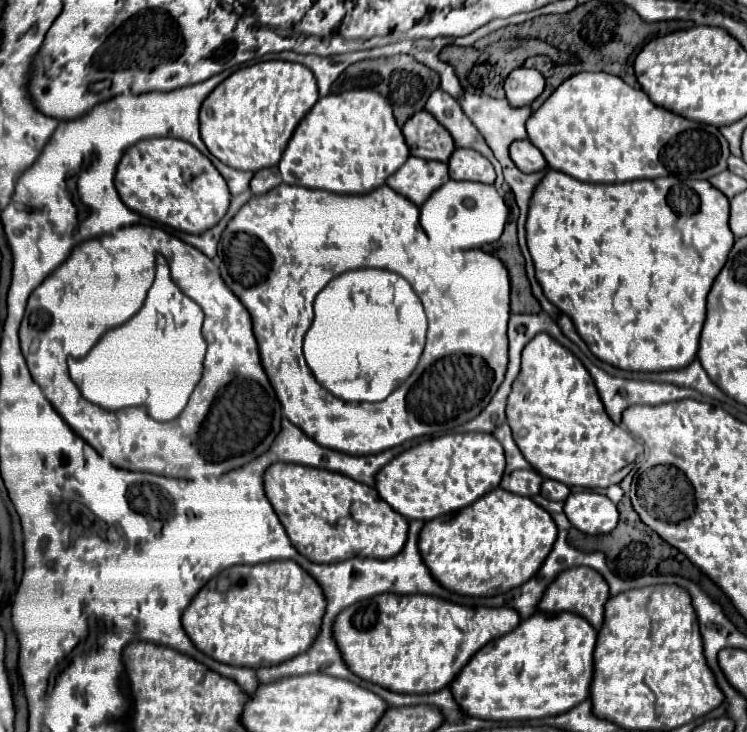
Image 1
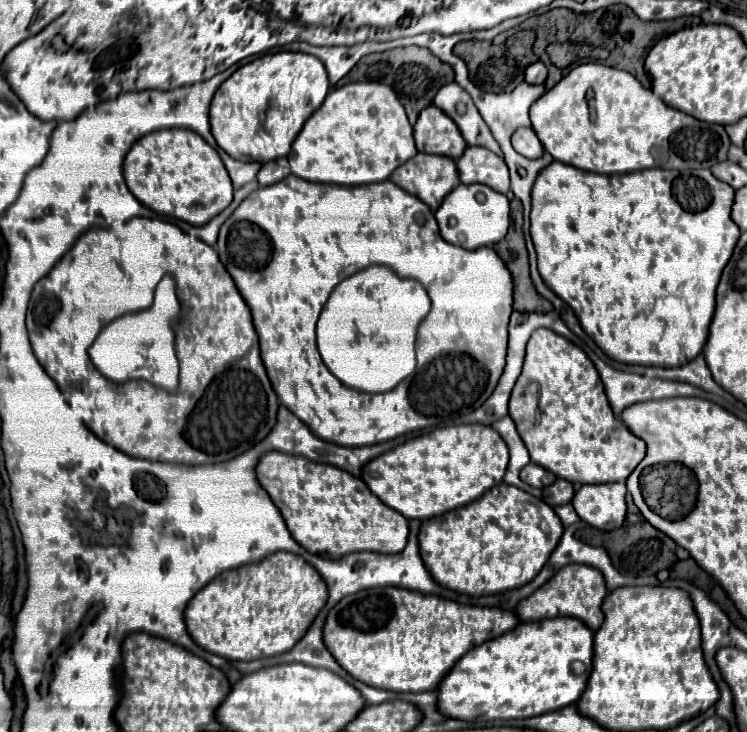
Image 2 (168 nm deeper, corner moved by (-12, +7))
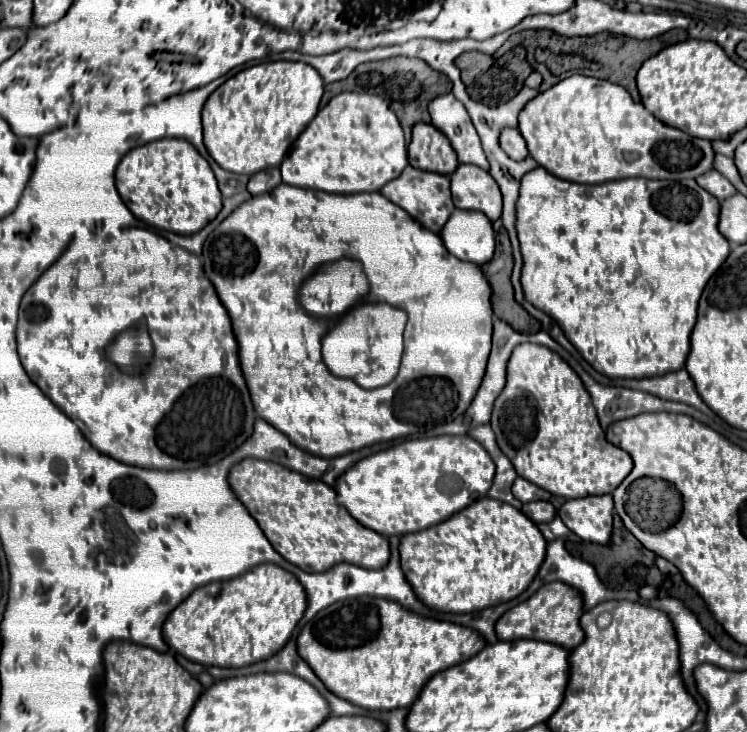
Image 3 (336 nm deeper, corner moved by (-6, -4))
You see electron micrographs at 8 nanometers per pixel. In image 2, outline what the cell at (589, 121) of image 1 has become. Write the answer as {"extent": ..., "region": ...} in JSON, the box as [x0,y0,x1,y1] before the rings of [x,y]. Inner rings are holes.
{"extent":[530,63,730,173],"region":[[[584,63],[574,67],[556,87],[546,91],[530,109],[532,129],[542,141],[544,149],[562,163],[592,173],[630,173],[638,169],[710,169],[718,161],[726,161],[730,149],[730,137],[722,125],[704,123],[688,113],[668,107],[652,89],[640,85],[640,81],[628,71],[614,67]]]}

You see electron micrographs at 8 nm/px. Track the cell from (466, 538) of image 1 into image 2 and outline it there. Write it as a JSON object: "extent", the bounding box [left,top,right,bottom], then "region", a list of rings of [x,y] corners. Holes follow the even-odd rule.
{"extent":[418,483,564,595],"region":[[[500,483],[466,507],[422,521],[418,541],[428,571],[442,587],[466,595],[492,595],[530,583],[556,549],[562,533],[564,525],[548,503]]]}

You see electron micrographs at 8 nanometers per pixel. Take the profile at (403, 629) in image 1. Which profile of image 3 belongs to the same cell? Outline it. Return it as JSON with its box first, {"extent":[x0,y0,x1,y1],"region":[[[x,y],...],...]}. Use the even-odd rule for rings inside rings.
{"extent":[296,596,484,710],"region":[[[362,596],[318,612],[302,626],[296,646],[298,656],[342,700],[366,710],[394,710],[410,708],[434,672],[470,660],[484,648],[484,640],[472,628],[422,618],[392,600]]]}

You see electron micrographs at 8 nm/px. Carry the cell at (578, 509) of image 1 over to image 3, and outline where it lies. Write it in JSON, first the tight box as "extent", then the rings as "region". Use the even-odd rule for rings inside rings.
{"extent":[558,494,614,544],"region":[[[604,494],[566,500],[560,506],[558,516],[582,540],[608,544],[612,532],[612,510],[614,510],[612,496]]]}

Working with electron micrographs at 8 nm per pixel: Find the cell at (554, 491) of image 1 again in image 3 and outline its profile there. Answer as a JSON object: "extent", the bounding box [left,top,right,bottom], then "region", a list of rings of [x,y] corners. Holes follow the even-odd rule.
{"extent":[522,502,556,524],"region":[[[530,502],[522,506],[522,514],[528,516],[534,524],[542,524],[542,522],[550,522],[556,510],[550,502]]]}

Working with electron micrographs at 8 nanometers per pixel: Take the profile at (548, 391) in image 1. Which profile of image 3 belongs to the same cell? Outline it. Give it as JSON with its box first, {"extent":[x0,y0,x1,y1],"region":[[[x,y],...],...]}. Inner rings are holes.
{"extent":[492,344,632,498],"region":[[[520,344],[508,360],[506,386],[494,400],[492,430],[520,478],[562,498],[612,494],[632,468],[630,456],[604,440],[578,374],[550,348]]]}

